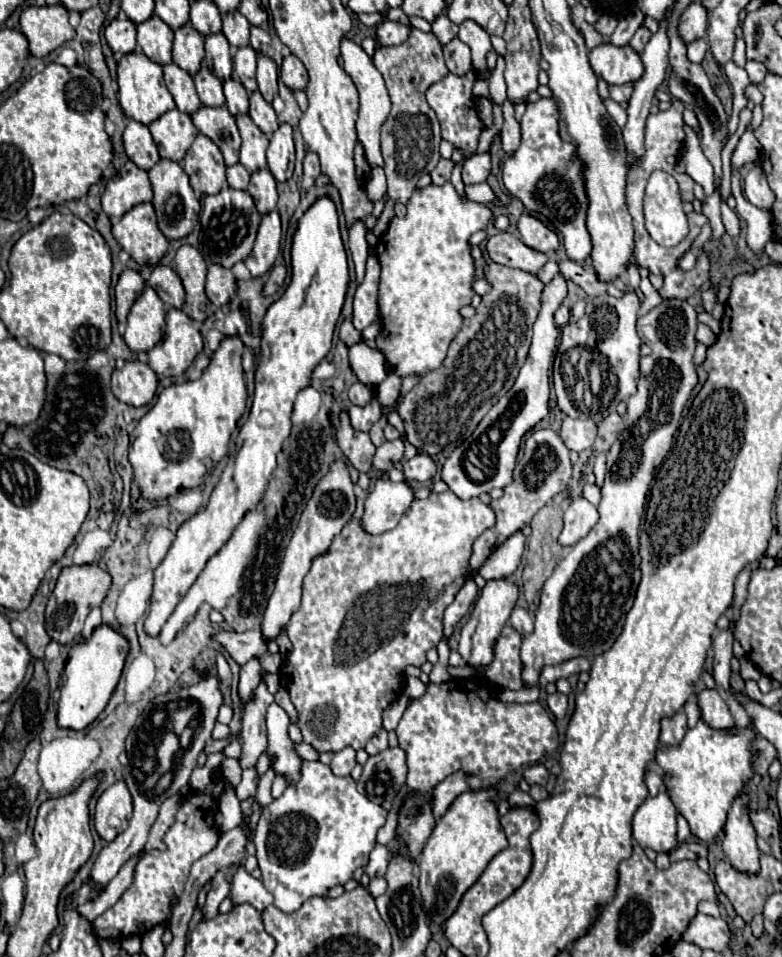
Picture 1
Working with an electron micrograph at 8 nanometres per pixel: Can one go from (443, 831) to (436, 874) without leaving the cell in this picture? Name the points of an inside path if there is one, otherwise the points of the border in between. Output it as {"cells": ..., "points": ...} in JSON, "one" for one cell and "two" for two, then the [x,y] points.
{"cells":"one","points":[[444,855]]}

